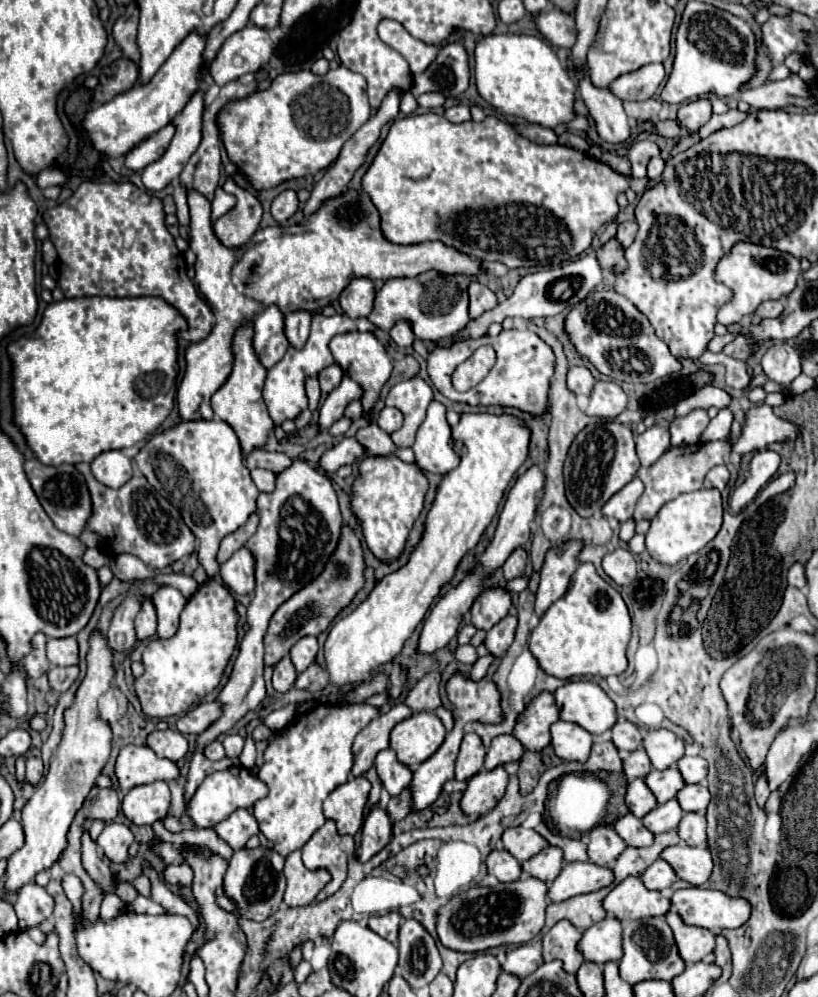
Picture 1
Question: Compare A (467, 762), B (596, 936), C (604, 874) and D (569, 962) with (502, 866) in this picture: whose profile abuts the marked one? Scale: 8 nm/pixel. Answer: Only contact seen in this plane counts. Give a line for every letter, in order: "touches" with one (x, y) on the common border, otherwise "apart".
A: apart
B: apart
C: apart
D: apart

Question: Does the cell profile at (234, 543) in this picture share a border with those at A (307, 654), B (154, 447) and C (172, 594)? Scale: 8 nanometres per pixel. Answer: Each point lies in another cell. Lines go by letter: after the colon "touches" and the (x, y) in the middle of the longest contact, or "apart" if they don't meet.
A: apart
B: touches (229, 534)
C: apart

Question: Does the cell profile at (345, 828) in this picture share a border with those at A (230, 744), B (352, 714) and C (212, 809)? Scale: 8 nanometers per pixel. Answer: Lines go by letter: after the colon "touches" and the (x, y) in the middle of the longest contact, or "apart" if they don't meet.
A: apart
B: touches (328, 795)
C: apart

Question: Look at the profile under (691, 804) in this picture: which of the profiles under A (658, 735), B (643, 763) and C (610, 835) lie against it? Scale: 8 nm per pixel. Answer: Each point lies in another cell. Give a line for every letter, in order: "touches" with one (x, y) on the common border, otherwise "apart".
A: apart
B: apart
C: apart

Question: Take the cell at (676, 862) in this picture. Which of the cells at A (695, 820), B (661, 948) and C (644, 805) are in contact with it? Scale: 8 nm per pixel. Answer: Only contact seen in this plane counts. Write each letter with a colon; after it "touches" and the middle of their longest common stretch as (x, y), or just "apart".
A: touches (694, 845)
B: apart
C: apart

